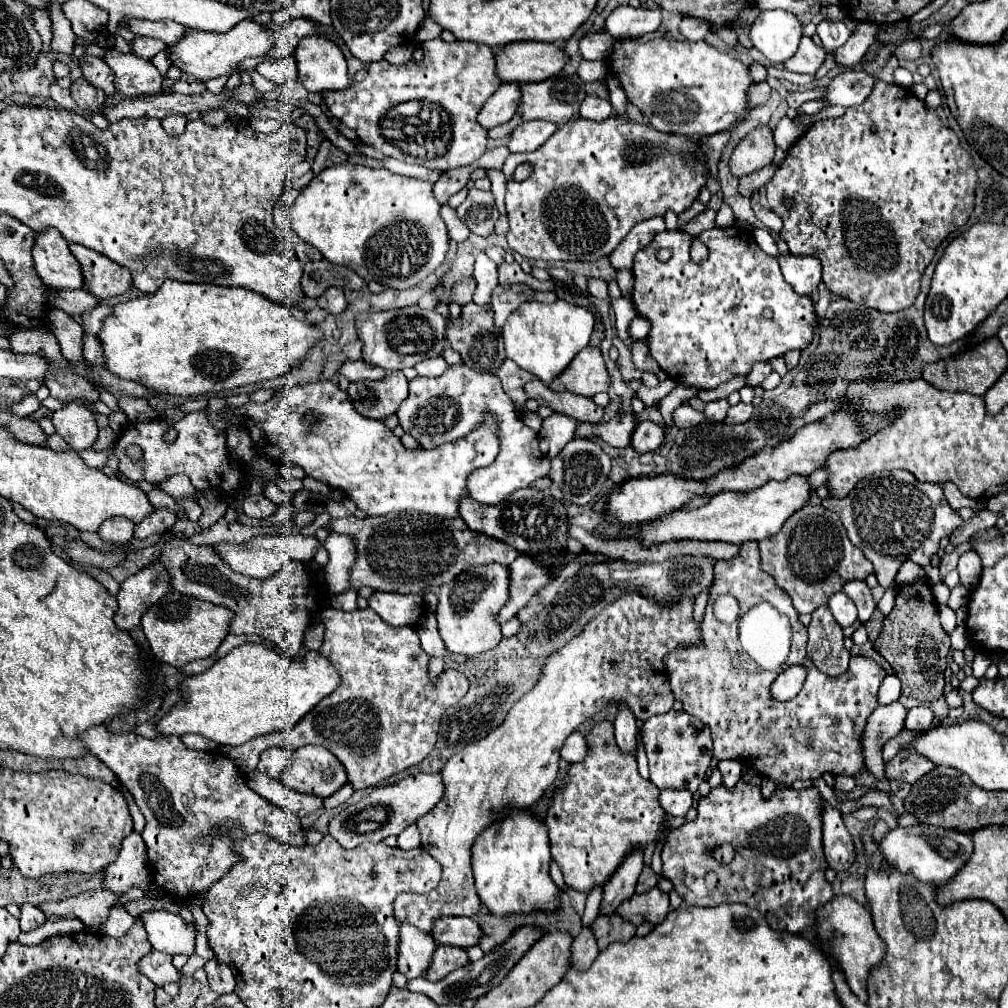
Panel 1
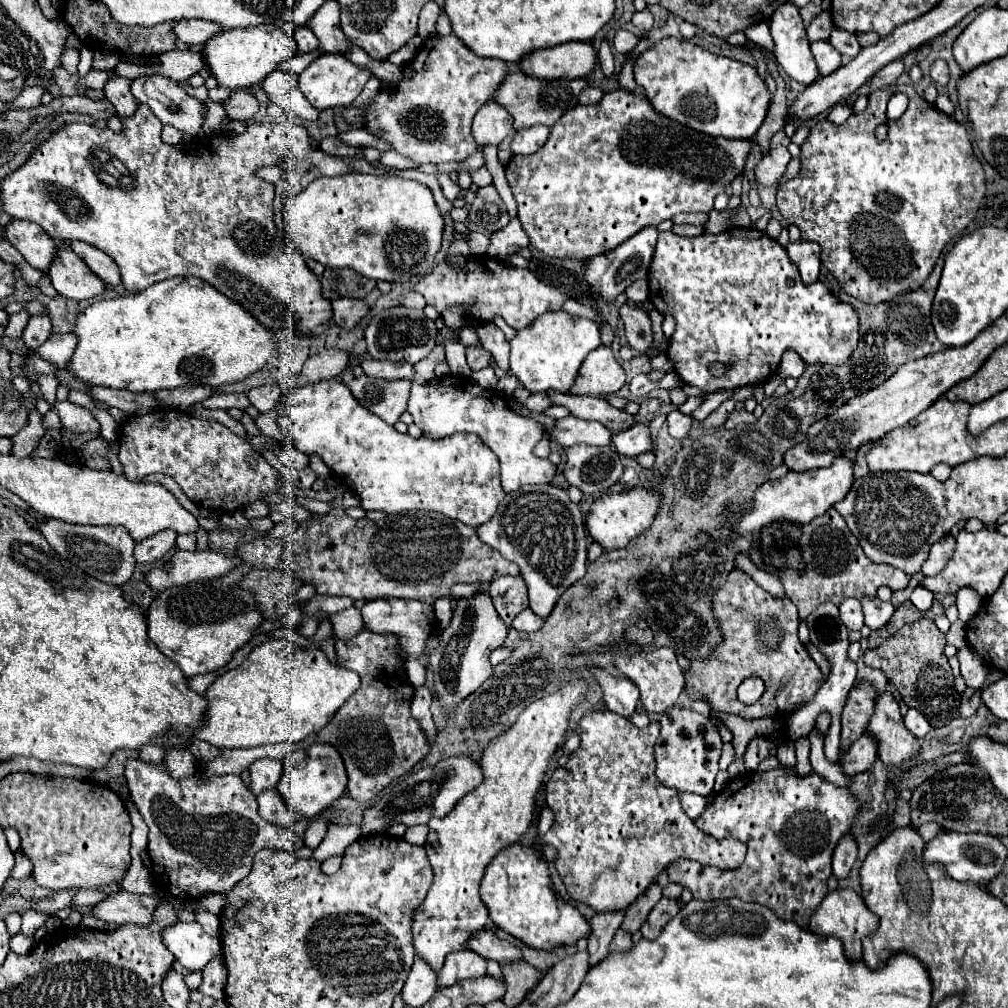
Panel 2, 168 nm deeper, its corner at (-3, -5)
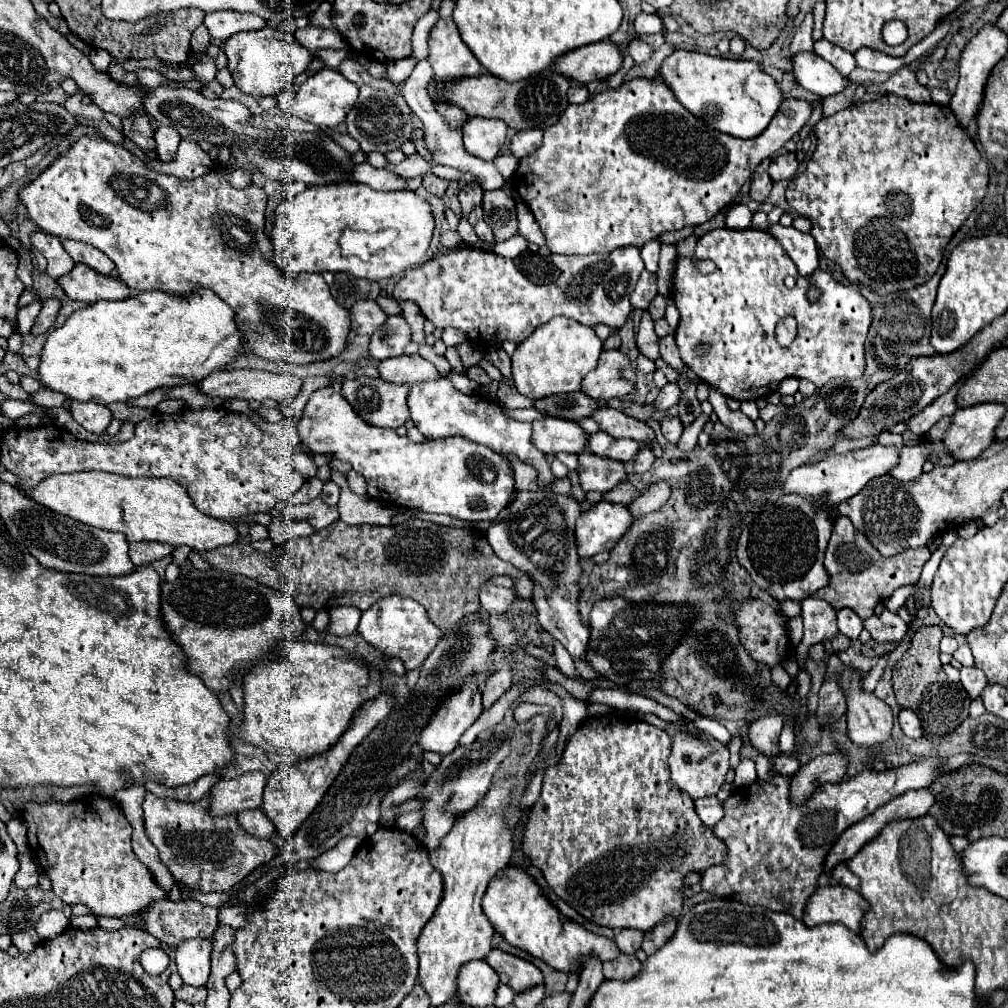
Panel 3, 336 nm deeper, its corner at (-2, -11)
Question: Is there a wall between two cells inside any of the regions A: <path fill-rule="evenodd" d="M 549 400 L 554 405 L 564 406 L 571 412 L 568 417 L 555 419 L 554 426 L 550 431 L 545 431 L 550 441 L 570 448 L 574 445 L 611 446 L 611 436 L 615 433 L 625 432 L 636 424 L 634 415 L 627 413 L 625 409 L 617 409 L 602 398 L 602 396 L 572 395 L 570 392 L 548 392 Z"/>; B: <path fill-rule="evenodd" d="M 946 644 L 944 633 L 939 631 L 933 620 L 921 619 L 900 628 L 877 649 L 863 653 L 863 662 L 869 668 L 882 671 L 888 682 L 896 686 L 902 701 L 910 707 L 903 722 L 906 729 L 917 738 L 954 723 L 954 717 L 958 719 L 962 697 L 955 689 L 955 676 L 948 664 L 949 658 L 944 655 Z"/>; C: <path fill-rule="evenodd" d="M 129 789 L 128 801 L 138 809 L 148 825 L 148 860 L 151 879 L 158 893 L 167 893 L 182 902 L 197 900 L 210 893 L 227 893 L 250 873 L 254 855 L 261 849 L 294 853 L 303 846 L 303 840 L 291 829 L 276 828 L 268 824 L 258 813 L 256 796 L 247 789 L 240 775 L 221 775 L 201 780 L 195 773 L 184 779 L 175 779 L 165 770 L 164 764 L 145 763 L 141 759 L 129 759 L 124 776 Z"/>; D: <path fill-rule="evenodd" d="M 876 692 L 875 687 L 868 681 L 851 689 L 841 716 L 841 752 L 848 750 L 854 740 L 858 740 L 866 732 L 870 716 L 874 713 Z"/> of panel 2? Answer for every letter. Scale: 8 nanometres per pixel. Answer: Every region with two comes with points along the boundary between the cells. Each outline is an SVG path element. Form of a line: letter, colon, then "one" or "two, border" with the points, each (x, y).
A: two, border (571, 415), (574, 414), (579, 418), (597, 420), (613, 433)
B: two, border (910, 708), (915, 708), (927, 720), (932, 730)
C: one
D: one

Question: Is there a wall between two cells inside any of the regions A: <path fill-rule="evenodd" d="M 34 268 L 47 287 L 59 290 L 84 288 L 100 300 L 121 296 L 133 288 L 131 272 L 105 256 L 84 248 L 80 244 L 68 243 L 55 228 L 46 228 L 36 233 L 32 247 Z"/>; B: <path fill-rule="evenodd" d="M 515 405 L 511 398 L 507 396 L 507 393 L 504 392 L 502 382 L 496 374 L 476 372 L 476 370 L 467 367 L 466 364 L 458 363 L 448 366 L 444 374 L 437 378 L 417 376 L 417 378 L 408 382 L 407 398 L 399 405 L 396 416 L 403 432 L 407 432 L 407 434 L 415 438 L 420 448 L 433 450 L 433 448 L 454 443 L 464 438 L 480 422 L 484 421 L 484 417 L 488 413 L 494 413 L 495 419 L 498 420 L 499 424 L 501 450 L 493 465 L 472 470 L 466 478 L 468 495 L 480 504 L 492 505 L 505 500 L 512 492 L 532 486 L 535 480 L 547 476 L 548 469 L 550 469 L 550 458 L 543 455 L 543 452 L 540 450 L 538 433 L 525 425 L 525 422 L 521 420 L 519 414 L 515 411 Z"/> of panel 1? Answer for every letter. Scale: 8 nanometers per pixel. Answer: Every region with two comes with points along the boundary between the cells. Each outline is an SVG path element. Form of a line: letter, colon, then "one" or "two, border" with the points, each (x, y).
A: two, border (68, 243), (68, 250), (79, 264), (84, 287)
B: one

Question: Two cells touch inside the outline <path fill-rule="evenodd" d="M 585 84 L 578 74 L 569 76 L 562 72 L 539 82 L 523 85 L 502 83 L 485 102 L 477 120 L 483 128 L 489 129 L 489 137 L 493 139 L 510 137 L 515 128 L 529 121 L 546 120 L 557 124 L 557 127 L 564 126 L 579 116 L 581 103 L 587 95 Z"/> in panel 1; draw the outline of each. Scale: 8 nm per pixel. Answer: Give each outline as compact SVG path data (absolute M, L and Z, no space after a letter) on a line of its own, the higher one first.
M560 72L545 80L521 85L521 102L513 118L503 125L490 129L489 137L493 139L510 137L515 128L529 121L546 120L557 124L557 127L570 123L579 116L581 103L587 95L585 84L586 82L578 74L569 76Z
M502 83L481 108L477 116L479 124L490 130L509 122L517 111L521 97L520 84Z

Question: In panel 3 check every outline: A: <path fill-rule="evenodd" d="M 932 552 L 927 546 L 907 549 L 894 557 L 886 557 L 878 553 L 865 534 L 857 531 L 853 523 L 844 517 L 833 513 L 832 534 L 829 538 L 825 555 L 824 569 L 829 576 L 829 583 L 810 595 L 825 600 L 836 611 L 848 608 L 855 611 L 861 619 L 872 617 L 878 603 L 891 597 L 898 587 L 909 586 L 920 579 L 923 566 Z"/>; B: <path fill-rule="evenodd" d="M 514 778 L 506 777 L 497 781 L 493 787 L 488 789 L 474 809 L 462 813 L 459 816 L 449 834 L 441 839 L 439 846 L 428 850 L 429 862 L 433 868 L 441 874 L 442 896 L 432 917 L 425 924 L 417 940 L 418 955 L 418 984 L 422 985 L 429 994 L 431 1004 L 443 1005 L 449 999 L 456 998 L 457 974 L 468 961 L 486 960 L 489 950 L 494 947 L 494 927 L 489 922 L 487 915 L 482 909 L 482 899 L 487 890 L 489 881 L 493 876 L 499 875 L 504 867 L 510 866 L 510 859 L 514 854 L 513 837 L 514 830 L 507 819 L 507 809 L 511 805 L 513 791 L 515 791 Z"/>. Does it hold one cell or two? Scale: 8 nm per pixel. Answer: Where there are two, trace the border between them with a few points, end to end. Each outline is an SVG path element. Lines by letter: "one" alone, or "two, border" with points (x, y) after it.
A: one
B: one

